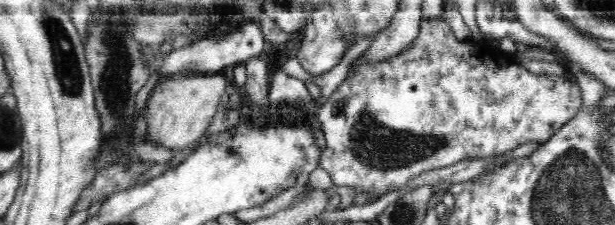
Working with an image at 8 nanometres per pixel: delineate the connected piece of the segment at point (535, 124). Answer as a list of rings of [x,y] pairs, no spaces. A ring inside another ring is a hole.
[[[442,17],[437,19],[425,18],[420,24],[419,37],[416,39],[415,45],[405,53],[400,53],[399,57],[386,59],[386,61],[367,61],[367,59],[363,59],[363,56],[357,56],[351,63],[354,69],[347,73],[347,78],[326,100],[325,104],[313,99],[307,93],[306,81],[288,76],[281,69],[275,71],[269,85],[268,101],[271,105],[286,101],[286,103],[294,106],[296,110],[306,111],[308,121],[320,123],[326,140],[326,148],[321,153],[319,166],[329,173],[332,183],[338,187],[348,185],[355,187],[359,191],[383,195],[386,191],[400,189],[410,179],[425,171],[448,167],[463,159],[482,159],[486,156],[499,156],[501,153],[514,149],[517,145],[530,140],[536,140],[538,143],[547,142],[562,126],[569,123],[578,114],[583,103],[581,87],[578,86],[578,82],[570,74],[565,74],[564,76],[534,74],[526,70],[518,61],[515,61],[513,55],[508,55],[499,48],[493,48],[488,41],[482,38],[475,36],[470,40],[458,41],[451,27]]]

